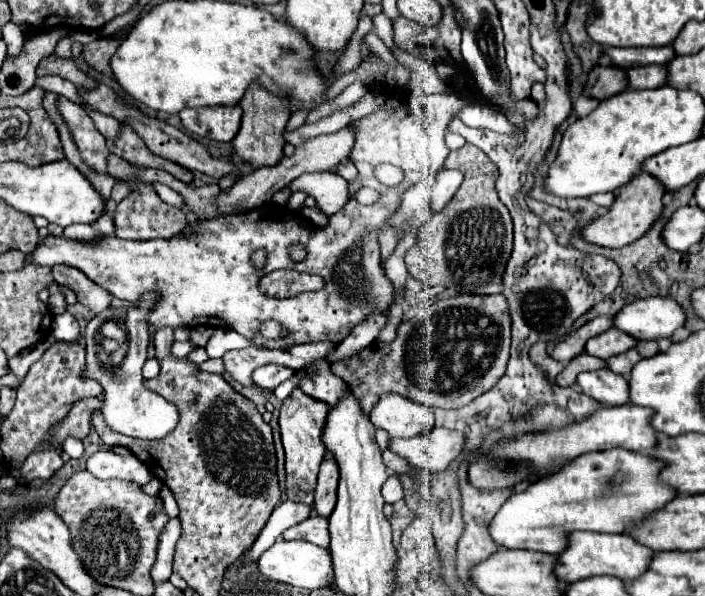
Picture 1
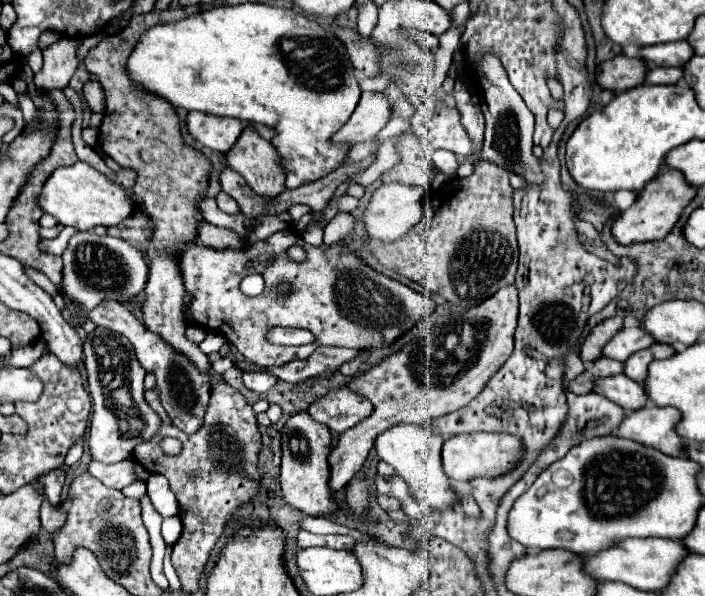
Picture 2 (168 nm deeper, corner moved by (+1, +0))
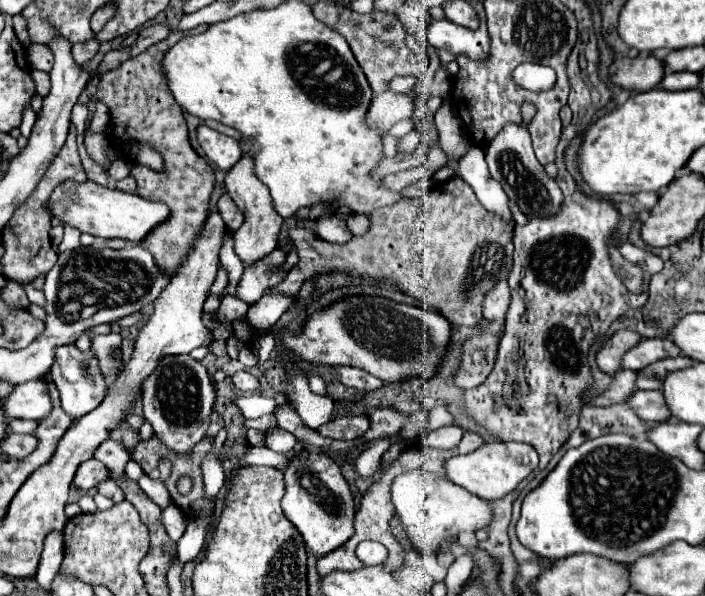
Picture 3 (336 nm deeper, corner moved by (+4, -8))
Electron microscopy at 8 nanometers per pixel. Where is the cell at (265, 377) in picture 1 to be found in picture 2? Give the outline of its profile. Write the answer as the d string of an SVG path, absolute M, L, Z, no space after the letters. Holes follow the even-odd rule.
M243 372L243 384L253 390L253 392L269 392L275 384L279 382L279 378L271 376L271 374L265 374L265 372Z

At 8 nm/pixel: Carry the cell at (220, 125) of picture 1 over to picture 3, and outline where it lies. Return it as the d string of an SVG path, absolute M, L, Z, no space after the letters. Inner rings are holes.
M204 124L198 128L198 142L204 154L224 172L228 172L242 158L242 148L238 140L224 136Z

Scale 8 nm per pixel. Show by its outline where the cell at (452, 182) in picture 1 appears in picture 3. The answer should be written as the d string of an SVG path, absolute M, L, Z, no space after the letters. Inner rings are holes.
M468 140L468 146L472 150L458 162L458 176L472 186L474 194L478 196L478 200L484 204L486 210L490 212L494 210L506 224L514 228L516 222L508 206L508 196L502 190L502 186L490 176L486 168L486 160L484 160L484 150L476 148L472 140Z

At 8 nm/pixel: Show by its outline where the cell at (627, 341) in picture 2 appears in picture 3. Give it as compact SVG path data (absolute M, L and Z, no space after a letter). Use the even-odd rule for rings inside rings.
M646 338L636 348L626 352L622 364L624 368L630 368L630 370L642 370L648 364L654 364L656 360L674 358L680 354L682 354L680 348L676 348L676 344L668 338Z

